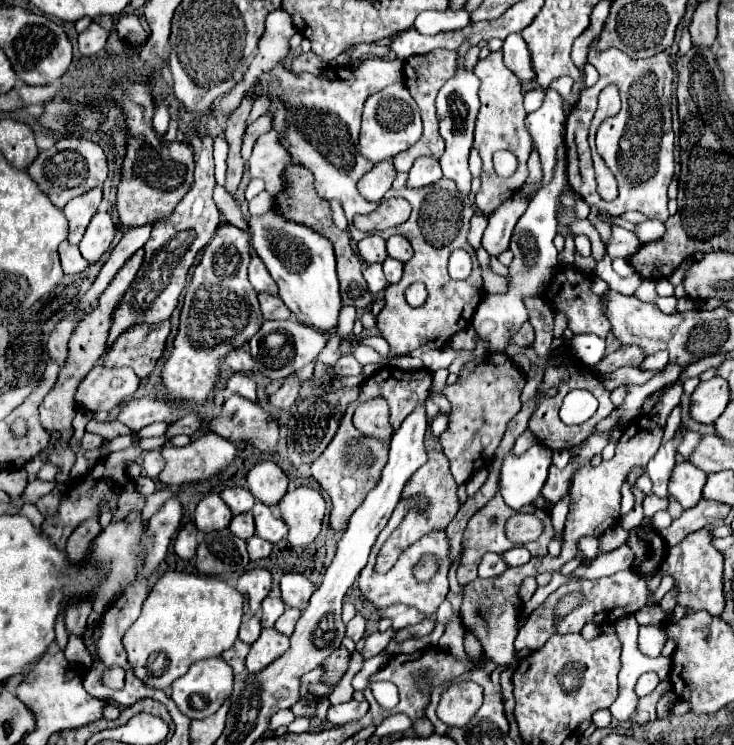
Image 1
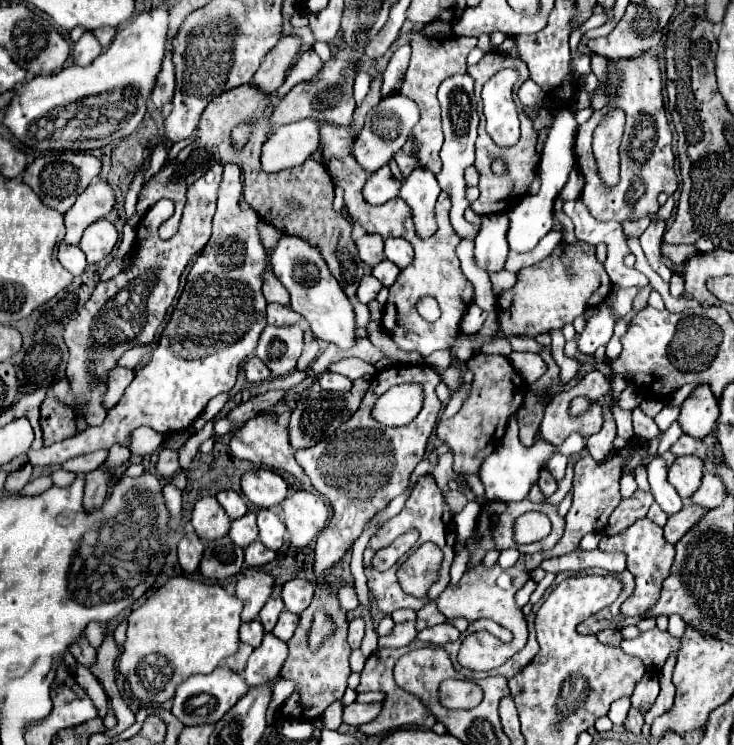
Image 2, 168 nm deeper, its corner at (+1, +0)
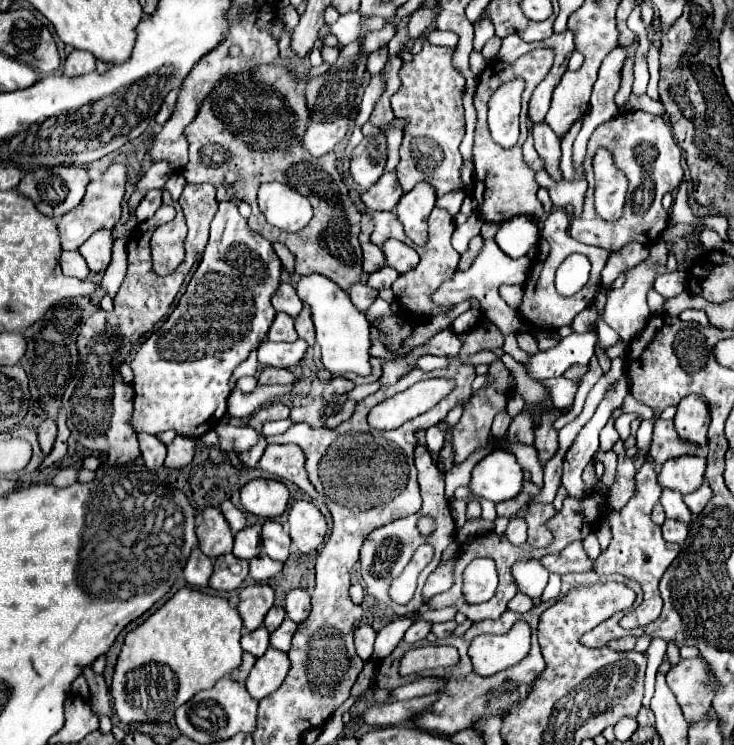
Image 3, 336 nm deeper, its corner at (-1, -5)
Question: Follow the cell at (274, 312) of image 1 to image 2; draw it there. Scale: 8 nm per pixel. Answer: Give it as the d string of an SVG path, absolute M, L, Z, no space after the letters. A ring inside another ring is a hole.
M267 304L267 324L269 326L293 326L299 324L301 316L281 304Z

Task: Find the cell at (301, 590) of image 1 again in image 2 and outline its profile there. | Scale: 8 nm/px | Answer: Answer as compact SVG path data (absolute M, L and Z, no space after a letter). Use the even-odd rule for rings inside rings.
M293 578L293 580L285 582L281 598L289 612L301 614L313 600L313 584L305 578Z

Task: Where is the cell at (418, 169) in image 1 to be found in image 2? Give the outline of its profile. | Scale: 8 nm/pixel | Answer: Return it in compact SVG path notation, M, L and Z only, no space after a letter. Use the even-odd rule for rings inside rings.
M423 168L413 170L401 186L399 198L405 200L405 204L411 208L415 232L419 238L429 238L427 234L435 234L435 202L439 192L441 188L435 174Z

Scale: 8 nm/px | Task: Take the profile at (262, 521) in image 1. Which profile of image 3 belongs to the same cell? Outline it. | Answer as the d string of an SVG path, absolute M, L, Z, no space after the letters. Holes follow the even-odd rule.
M267 519L263 523L263 533L261 533L261 545L263 551L275 559L275 561L285 561L289 557L289 545L291 545L291 537L287 535L287 531L283 529L283 525L279 521Z

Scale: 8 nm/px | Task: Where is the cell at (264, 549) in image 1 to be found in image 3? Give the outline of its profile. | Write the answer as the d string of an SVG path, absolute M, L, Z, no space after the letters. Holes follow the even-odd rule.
M261 553L249 561L249 575L255 581L267 581L267 579L275 577L281 569L283 569L283 565L275 559L269 559L265 553Z

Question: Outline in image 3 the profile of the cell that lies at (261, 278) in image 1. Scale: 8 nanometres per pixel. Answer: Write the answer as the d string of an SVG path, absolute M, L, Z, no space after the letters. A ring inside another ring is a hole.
M281 283L279 289L275 291L273 299L271 299L275 311L283 311L291 317L295 317L301 309L303 309L303 303L297 299L297 293L295 293L295 287L289 285L289 283Z

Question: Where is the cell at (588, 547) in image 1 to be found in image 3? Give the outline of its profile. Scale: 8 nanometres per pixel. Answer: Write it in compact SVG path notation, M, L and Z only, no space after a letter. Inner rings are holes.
M643 465L635 475L635 483L637 483L637 489L635 489L633 499L629 499L629 503L621 511L613 509L607 517L609 523L611 523L613 537L611 537L609 547L599 555L595 571L599 575L621 573L621 575L641 583L643 593L645 593L643 603L635 611L627 613L619 623L637 623L637 627L643 627L643 625L655 621L661 613L663 599L659 595L659 581L661 581L665 569L673 563L677 553L680 553L681 547L676 543L665 542L663 535L661 535L661 527L651 521L651 511L657 505L661 491L663 491L663 487L657 481L655 467Z

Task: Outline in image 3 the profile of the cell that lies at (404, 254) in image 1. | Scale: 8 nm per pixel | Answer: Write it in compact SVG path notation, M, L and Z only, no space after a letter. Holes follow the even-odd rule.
M395 239L385 241L383 253L385 253L387 265L397 269L399 273L407 273L409 269L413 269L419 263L419 255L415 253L415 249L401 241L395 241Z

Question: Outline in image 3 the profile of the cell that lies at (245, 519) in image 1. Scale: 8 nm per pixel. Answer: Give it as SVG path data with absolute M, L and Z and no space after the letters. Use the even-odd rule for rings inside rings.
M261 523L247 525L241 533L235 535L233 555L239 559L253 559L261 551Z

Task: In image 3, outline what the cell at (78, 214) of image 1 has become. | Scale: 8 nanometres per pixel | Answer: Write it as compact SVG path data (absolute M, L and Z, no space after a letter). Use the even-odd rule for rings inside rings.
M117 163L111 165L103 179L99 181L91 181L85 193L85 199L81 205L77 205L73 211L69 211L69 215L65 215L59 223L59 237L61 237L61 247L63 249L79 249L97 229L113 229L115 223L121 217L121 203L123 203L123 195L125 195L125 165Z

